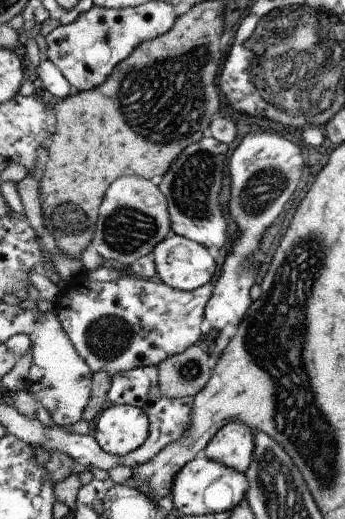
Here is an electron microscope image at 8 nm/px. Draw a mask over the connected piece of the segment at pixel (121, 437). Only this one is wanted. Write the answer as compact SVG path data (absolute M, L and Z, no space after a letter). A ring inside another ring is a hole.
M113 404L101 412L92 424L92 434L103 452L125 456L136 451L149 436L149 423L143 409Z

